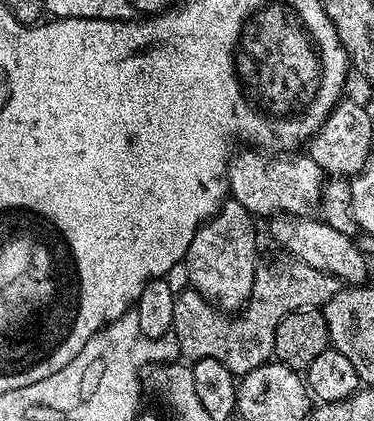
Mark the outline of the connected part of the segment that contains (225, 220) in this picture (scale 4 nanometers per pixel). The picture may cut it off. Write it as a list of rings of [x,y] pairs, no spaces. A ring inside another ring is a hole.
[[[227,200],[196,232],[192,244],[188,244],[184,261],[190,285],[220,310],[238,312],[251,301],[256,269],[254,257],[258,254],[254,222],[255,215],[250,214],[244,204]]]

